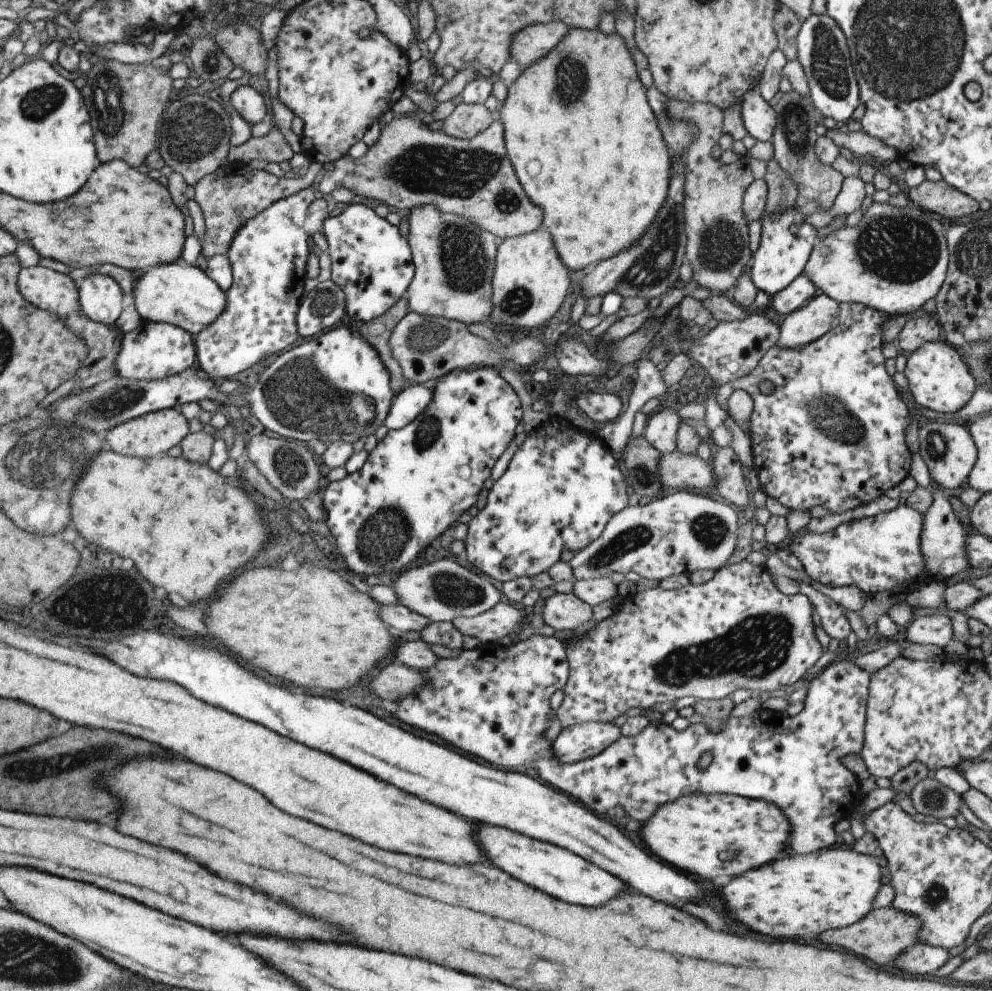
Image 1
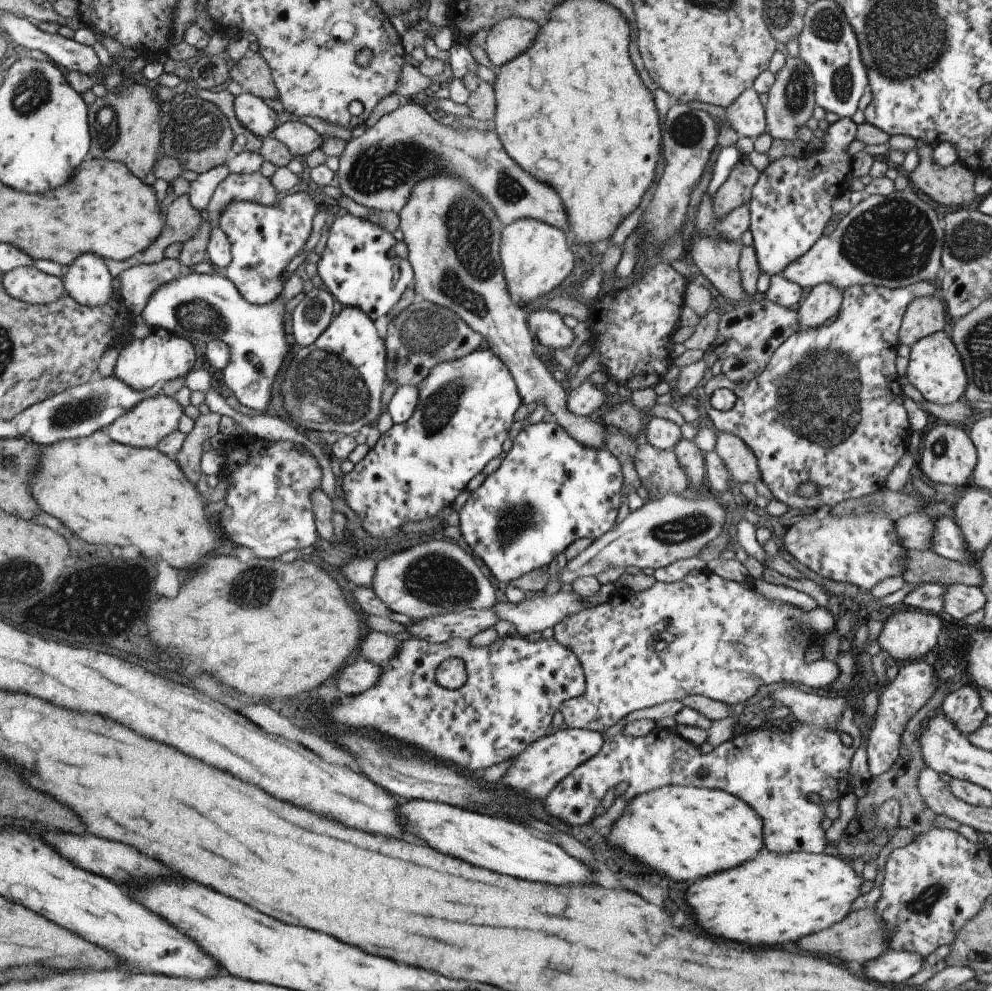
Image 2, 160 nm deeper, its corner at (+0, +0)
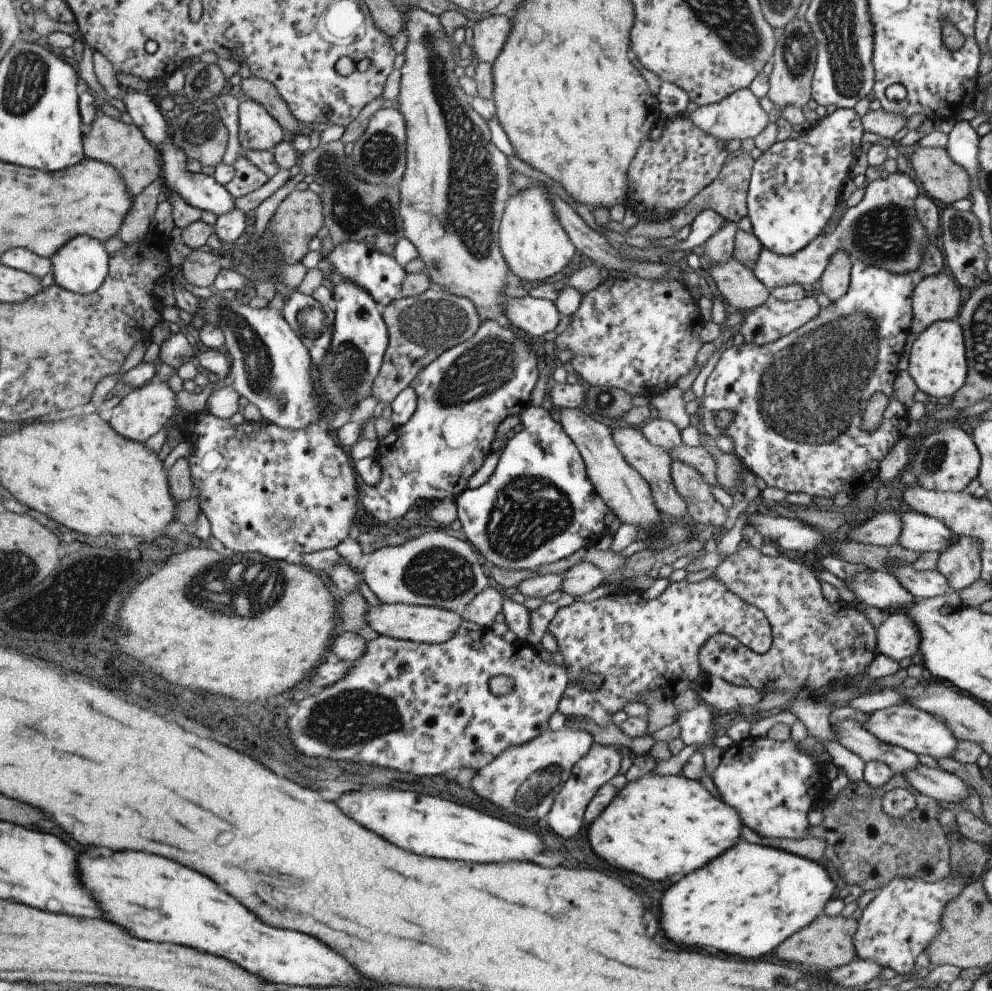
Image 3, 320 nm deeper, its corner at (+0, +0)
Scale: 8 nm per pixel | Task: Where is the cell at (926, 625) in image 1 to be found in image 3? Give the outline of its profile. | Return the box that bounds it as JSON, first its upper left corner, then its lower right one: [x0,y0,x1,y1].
[875,614,919,661]

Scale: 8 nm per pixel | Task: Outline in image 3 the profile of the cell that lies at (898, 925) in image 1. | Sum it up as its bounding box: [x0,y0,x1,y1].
[771,914,857,970]

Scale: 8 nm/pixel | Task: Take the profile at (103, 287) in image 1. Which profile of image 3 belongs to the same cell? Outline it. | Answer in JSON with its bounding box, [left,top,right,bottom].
[49,236,108,296]

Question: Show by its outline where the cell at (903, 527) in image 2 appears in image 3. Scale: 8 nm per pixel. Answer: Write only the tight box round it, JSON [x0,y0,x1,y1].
[847,510,901,547]

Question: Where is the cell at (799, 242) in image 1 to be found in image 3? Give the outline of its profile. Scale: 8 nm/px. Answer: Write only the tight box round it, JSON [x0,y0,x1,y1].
[746,108,863,256]

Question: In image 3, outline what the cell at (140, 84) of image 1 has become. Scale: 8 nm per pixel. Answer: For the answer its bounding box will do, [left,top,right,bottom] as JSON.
[83,114,161,199]

